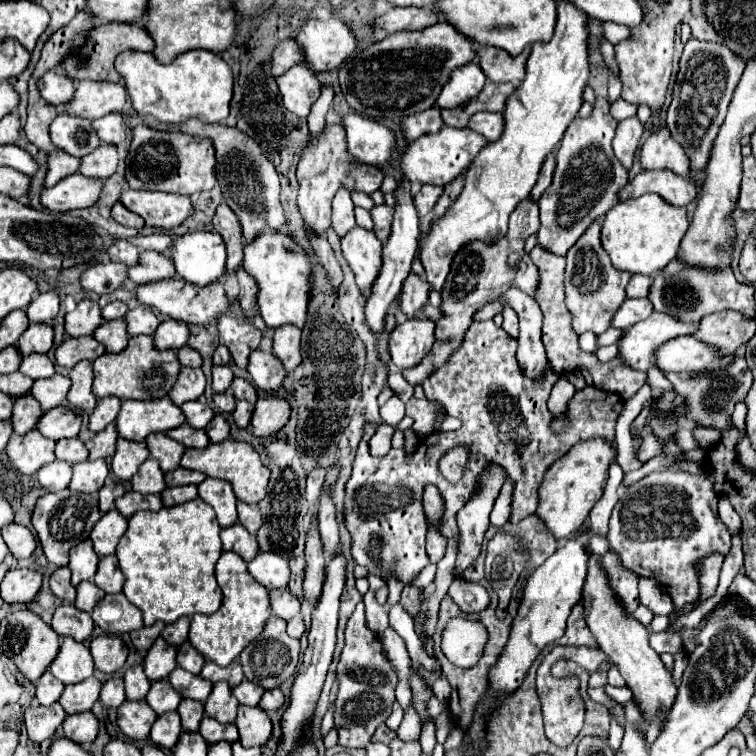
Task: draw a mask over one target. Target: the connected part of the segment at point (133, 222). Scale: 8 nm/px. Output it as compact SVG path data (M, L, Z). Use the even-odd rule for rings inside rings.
M124 204L112 206L112 218L122 226L130 226L130 228L138 228L138 230L144 228L144 218L140 218L134 212L130 212L128 208L124 208Z

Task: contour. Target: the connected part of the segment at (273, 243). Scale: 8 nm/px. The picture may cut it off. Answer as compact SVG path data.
M266 232L258 236L252 244L244 246L244 268L258 282L258 306L266 326L280 328L284 324L292 324L304 328L308 318L308 300L312 296L310 282L314 264L296 238L280 232Z

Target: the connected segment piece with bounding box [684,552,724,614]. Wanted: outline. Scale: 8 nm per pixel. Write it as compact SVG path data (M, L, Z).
M710 552L708 556L702 556L700 560L696 560L694 568L698 570L698 586L700 586L700 600L684 606L684 614L690 614L694 608L698 608L700 602L708 600L710 596L714 596L716 588L718 588L718 574L720 574L720 566L724 562L724 554L722 552Z

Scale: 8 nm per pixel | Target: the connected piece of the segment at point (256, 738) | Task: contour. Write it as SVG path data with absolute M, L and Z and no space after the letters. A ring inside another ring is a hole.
M238 706L238 716L236 716L234 724L238 726L240 742L246 748L264 746L272 734L272 722L270 722L268 714L258 706L254 706L254 708Z

